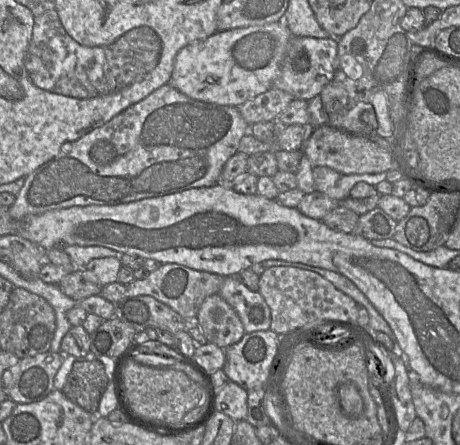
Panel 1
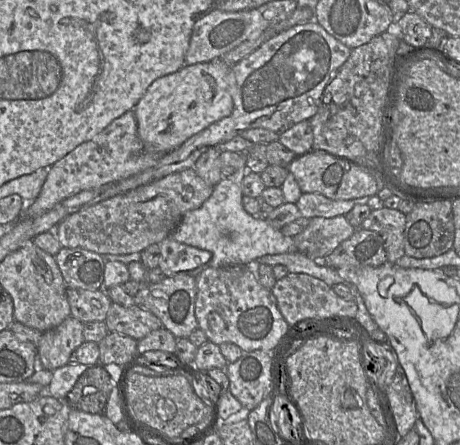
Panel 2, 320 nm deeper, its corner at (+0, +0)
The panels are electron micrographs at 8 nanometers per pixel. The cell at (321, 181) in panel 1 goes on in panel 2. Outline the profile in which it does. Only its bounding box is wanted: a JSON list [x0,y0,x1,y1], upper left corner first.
[295,193,369,218]

